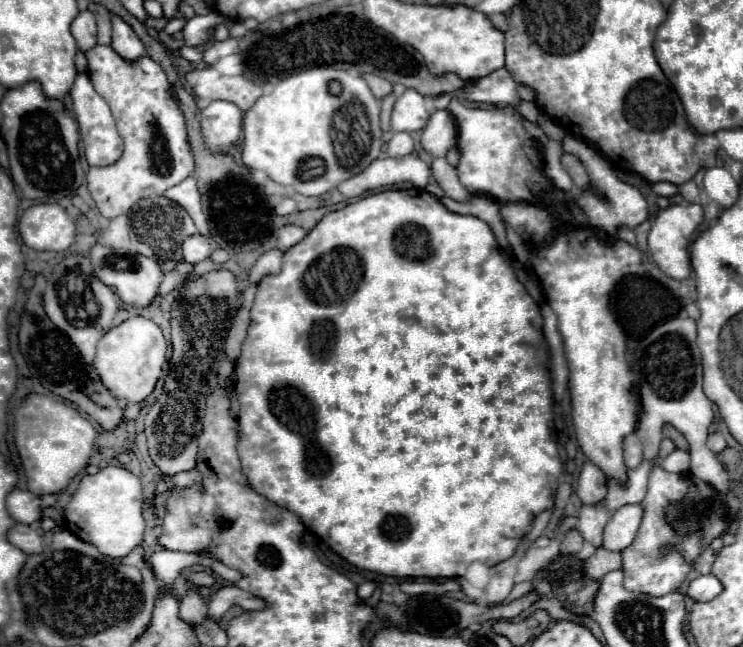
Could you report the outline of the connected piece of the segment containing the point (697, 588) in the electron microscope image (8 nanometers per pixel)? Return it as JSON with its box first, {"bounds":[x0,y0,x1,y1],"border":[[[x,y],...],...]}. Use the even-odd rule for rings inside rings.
{"bounds":[687,575,723,601],"border":[[[699,575],[697,579],[691,581],[687,595],[695,601],[711,601],[723,591],[723,583],[713,575]]]}

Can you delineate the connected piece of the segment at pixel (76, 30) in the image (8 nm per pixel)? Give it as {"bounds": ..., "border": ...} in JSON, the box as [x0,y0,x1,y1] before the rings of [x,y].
{"bounds":[71,11,97,51],"border":[[[81,11],[75,21],[71,23],[71,33],[77,41],[77,49],[79,51],[87,51],[93,49],[97,45],[97,23],[95,17],[89,11]]]}

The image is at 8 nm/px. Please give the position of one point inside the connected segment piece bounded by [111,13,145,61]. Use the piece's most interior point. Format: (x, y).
(125, 43)

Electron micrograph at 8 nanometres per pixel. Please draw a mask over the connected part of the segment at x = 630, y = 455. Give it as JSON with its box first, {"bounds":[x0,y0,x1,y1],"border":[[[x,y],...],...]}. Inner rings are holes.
{"bounds":[625,433,643,469],"border":[[[635,433],[629,435],[627,441],[625,441],[625,461],[627,461],[627,467],[629,469],[639,467],[641,461],[643,461],[643,449],[641,449],[639,437]]]}

